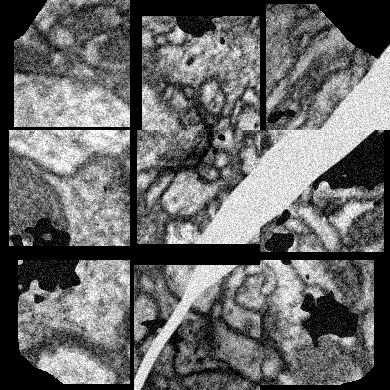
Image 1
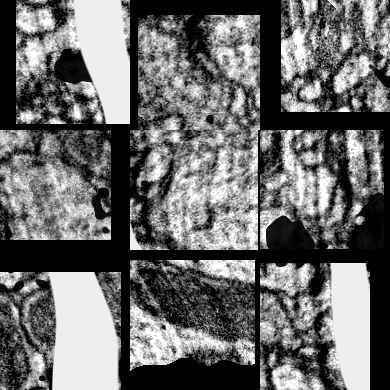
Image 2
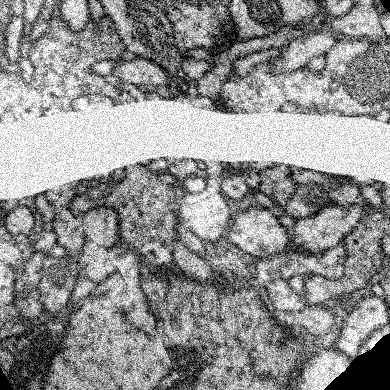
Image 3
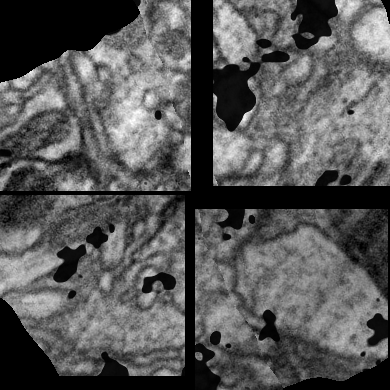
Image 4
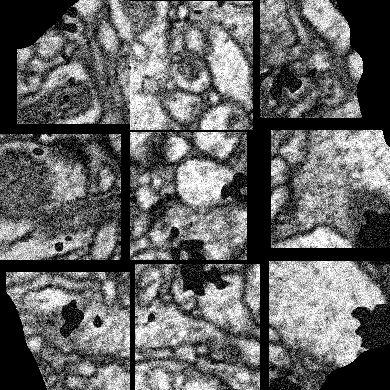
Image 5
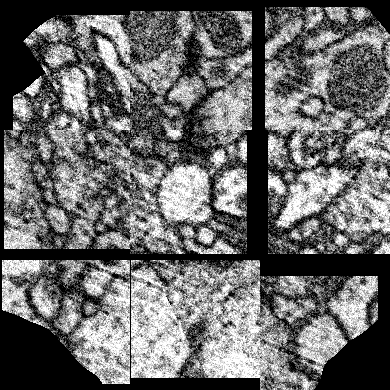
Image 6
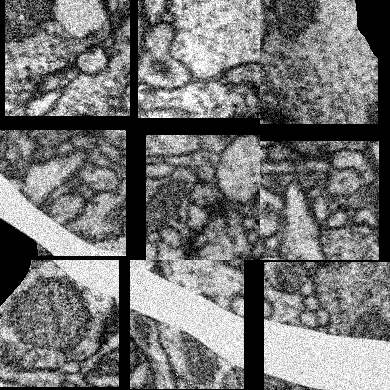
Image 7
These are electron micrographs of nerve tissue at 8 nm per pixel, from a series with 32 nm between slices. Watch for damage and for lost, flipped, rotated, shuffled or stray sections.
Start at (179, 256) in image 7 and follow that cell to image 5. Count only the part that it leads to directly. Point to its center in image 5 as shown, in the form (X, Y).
(95, 155)

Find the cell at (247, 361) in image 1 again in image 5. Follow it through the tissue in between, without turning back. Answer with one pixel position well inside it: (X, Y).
(230, 70)

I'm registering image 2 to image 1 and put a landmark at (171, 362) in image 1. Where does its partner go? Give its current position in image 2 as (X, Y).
(314, 328)

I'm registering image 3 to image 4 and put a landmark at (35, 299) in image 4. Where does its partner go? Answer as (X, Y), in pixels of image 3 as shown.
(81, 4)

